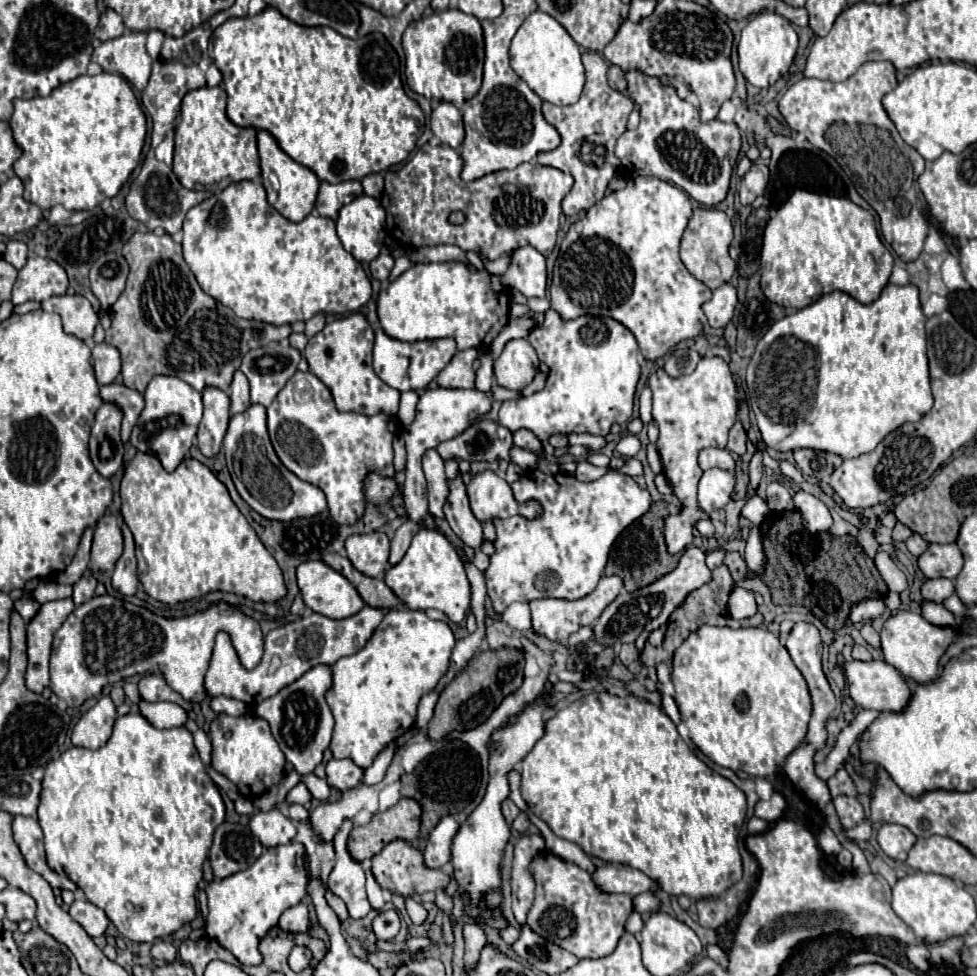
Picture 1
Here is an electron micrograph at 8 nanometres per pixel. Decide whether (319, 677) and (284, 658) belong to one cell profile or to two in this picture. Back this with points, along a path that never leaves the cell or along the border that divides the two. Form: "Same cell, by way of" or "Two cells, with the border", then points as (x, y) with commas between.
Two cells, with the border (253, 709), (266, 700), (266, 698), (275, 696), (282, 688), (301, 678), (308, 670), (313, 669), (314, 666), (326, 665), (330, 667)

